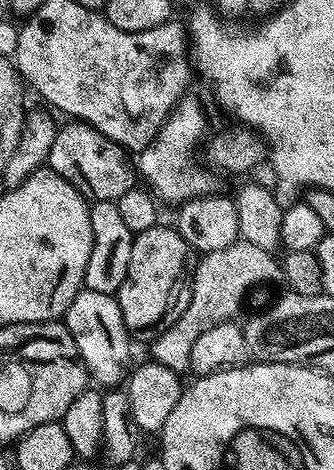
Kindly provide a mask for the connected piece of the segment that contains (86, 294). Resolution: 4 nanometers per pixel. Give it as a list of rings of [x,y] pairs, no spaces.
[[[82,288],[65,313],[63,323],[75,339],[75,347],[79,351],[81,361],[85,364],[90,378],[94,382],[98,381],[96,382],[98,386],[120,386],[131,369],[131,364],[129,365],[131,338],[123,323],[123,315],[119,311],[116,296],[112,293]]]

